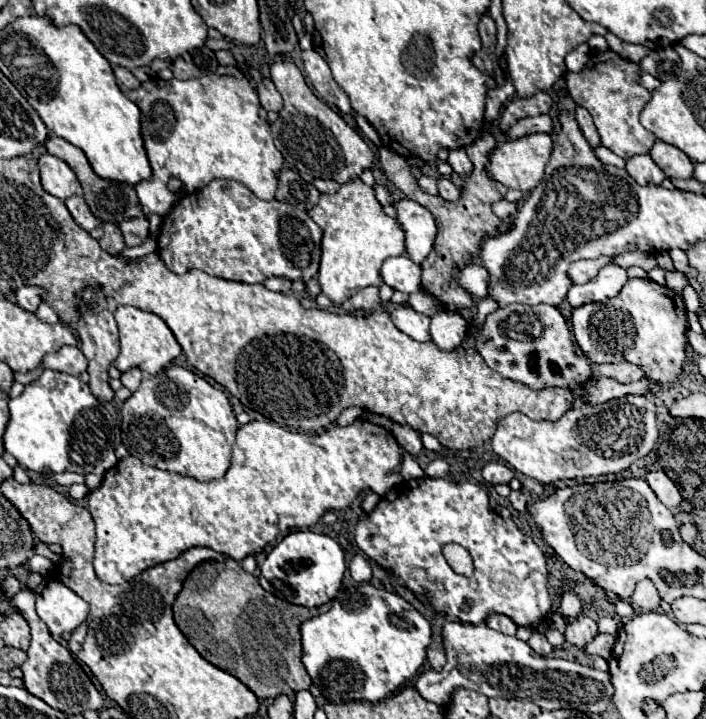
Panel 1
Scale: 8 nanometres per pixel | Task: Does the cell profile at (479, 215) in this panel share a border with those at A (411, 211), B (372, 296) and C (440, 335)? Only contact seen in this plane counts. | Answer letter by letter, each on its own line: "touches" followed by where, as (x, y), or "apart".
A: touches (434, 221)
B: apart
C: touches (451, 310)

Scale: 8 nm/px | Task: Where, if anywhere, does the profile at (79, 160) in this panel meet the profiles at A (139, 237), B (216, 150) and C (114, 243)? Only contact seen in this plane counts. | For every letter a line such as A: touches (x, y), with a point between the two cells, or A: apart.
A: touches (131, 219)
B: touches (139, 200)
C: touches (109, 222)

